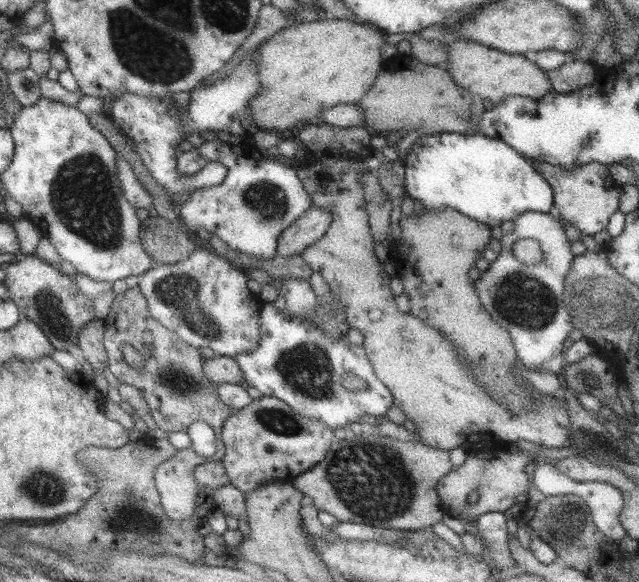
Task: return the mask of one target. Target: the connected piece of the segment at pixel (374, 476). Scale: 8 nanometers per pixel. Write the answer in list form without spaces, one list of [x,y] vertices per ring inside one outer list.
[[[377,434],[365,438],[355,435],[351,441],[333,440],[325,457],[291,483],[312,498],[317,510],[335,516],[339,522],[407,532],[429,529],[442,520],[446,510],[437,496],[436,486],[450,470],[449,452],[441,448]]]

